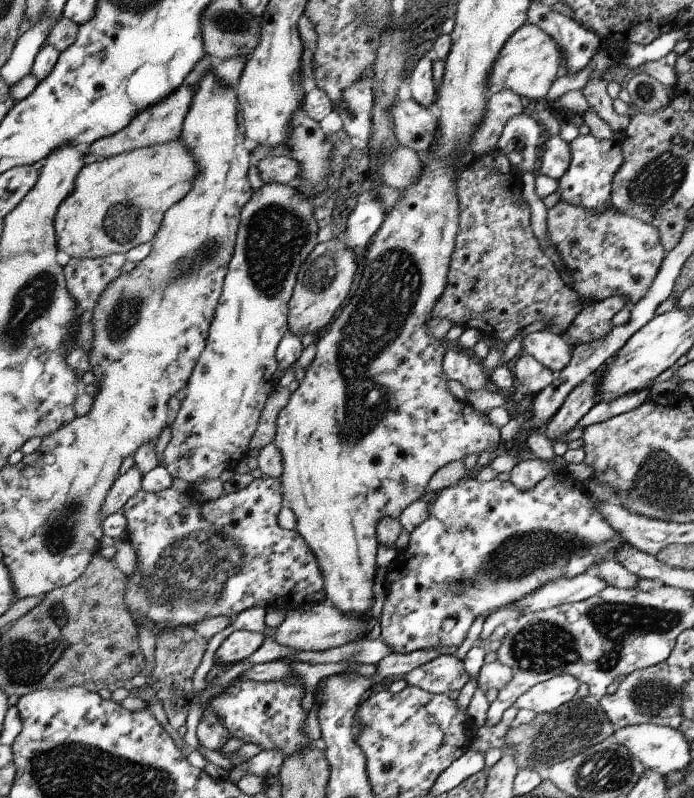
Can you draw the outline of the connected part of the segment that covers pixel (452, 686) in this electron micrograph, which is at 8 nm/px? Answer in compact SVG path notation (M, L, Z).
M438 655L405 675L408 685L447 695L458 692L471 679L463 660L455 655Z

